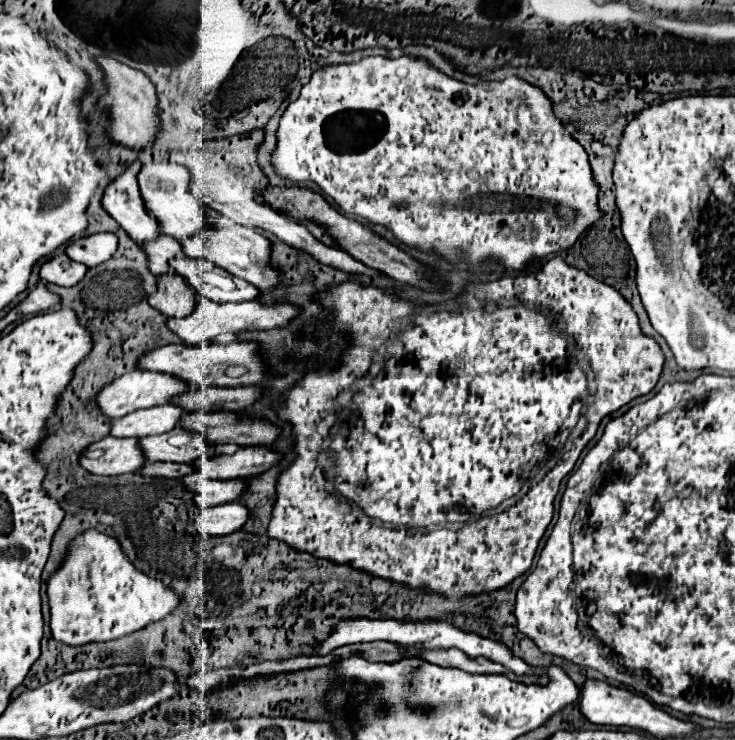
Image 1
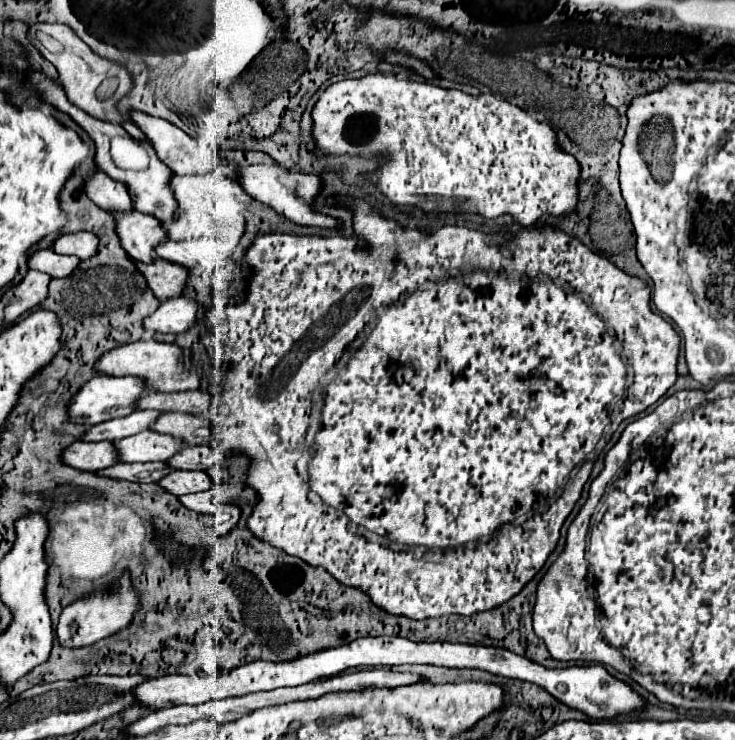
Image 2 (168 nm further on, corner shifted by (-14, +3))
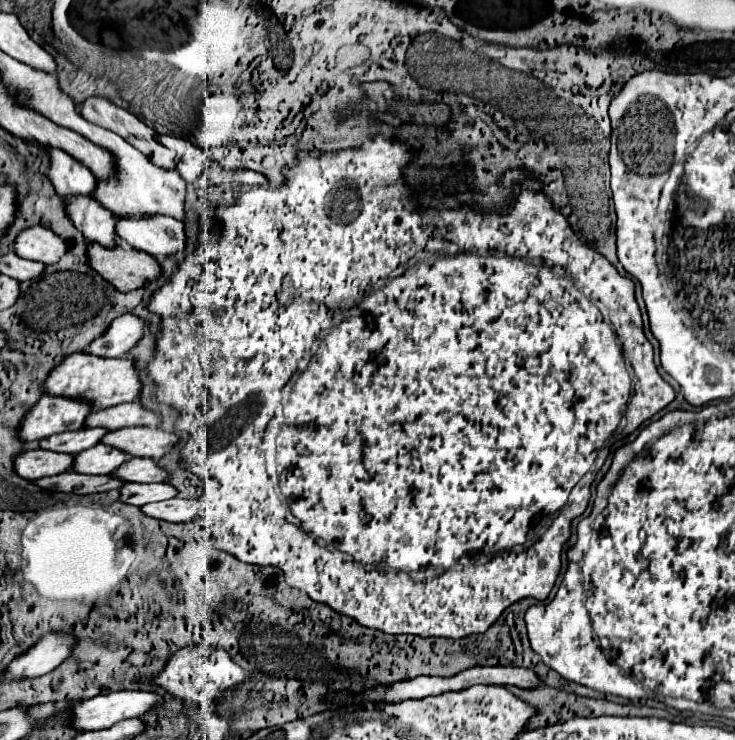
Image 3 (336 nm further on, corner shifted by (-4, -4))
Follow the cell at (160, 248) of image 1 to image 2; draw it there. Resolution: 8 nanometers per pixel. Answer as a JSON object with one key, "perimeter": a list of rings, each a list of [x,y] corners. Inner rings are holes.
{"perimeter":[[[138,210],[114,212],[116,234],[120,238],[120,246],[140,262],[154,260],[154,246],[166,240],[166,232],[162,232],[160,220],[150,214],[142,214]]]}

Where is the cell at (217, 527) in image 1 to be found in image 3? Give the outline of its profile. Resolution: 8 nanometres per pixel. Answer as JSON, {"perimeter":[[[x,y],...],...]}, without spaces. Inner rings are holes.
{"perimeter":[[[174,497],[162,503],[150,503],[144,505],[142,511],[154,519],[164,519],[170,523],[188,523],[194,521],[198,517],[202,509],[202,501],[200,499],[182,499],[182,497]]]}

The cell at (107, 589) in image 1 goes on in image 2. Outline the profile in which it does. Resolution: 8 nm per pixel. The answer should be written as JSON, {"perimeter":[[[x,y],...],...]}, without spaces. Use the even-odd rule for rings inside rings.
{"perimeter":[[[128,572],[120,578],[120,588],[112,592],[94,592],[90,598],[76,600],[74,604],[66,606],[60,614],[60,622],[56,628],[58,644],[64,648],[84,648],[90,646],[116,630],[130,624],[130,618],[134,618],[134,610],[138,610],[138,592],[132,590]]]}

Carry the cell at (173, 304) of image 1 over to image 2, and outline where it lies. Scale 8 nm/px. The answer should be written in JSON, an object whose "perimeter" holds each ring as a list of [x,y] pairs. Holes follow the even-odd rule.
{"perimeter":[[[154,258],[150,264],[134,260],[134,264],[136,264],[138,272],[144,274],[150,290],[154,292],[154,296],[158,300],[182,296],[182,290],[184,290],[186,280],[188,280],[186,268],[182,268],[174,262],[166,262],[162,258]]]}

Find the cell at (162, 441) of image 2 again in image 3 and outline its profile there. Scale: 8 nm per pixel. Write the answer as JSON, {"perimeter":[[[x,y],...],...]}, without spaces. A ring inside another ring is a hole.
{"perimeter":[[[94,445],[84,453],[74,457],[74,471],[88,473],[88,475],[110,475],[114,473],[124,461],[130,461],[128,453],[120,453],[120,449],[112,449],[112,445]]]}

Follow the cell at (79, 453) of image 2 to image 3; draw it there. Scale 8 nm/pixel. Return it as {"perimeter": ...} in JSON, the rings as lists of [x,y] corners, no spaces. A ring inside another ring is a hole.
{"perimeter":[[[30,449],[14,459],[14,467],[20,477],[36,481],[42,477],[72,471],[72,455],[54,453],[46,449]]]}

